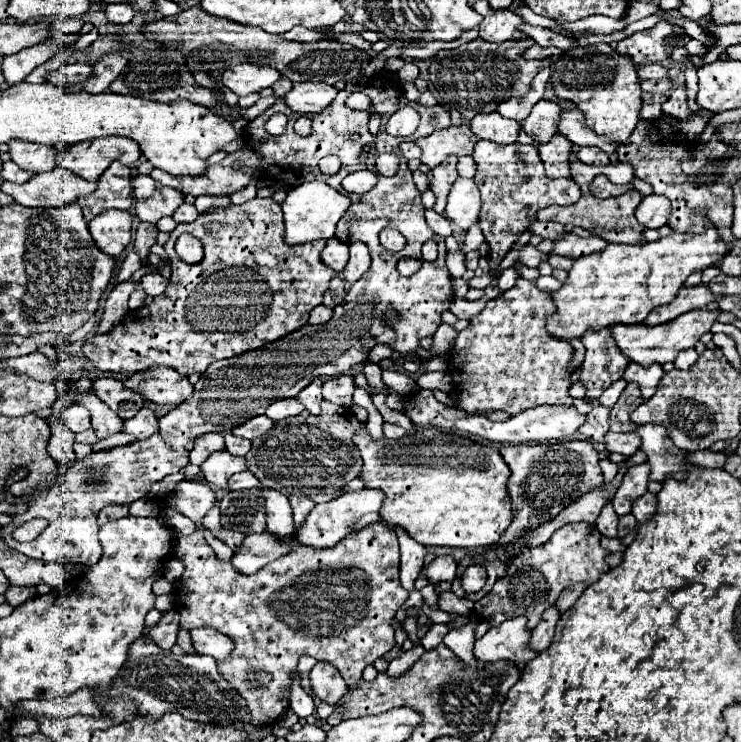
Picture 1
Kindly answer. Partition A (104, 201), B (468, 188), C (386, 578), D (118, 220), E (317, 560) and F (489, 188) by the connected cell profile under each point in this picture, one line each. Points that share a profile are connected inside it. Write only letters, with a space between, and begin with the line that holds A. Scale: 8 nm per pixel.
A
B
C E
D
F

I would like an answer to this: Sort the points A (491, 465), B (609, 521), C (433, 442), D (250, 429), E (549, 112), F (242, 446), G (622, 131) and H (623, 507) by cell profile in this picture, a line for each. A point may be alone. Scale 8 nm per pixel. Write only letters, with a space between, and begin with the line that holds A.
A C
B
D
E
F
G
H

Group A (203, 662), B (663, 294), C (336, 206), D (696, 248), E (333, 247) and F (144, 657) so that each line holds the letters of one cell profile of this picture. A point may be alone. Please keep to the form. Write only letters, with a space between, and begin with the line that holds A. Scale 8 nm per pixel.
A F
B D
C
E

